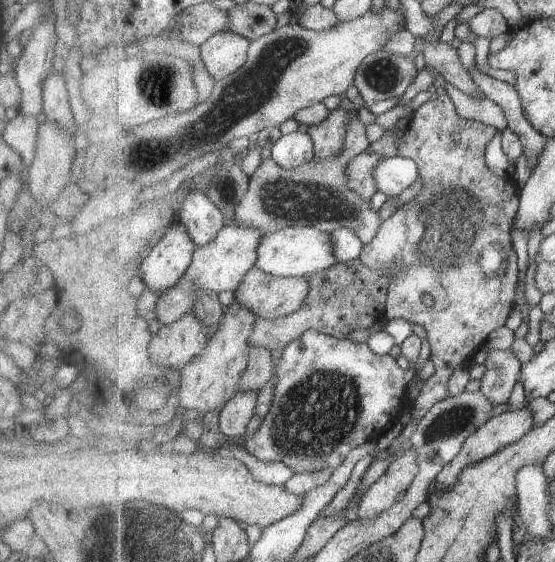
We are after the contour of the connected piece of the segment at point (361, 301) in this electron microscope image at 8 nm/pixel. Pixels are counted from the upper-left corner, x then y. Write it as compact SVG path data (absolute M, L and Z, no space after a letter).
M339 261L333 268L325 272L317 272L308 276L311 292L301 310L289 316L276 319L257 317L257 322L250 336L250 346L263 347L269 350L285 350L293 340L301 338L308 330L316 330L329 336L345 339L355 330L371 328L375 324L375 300L365 294L359 278L359 270L363 270L363 261Z

